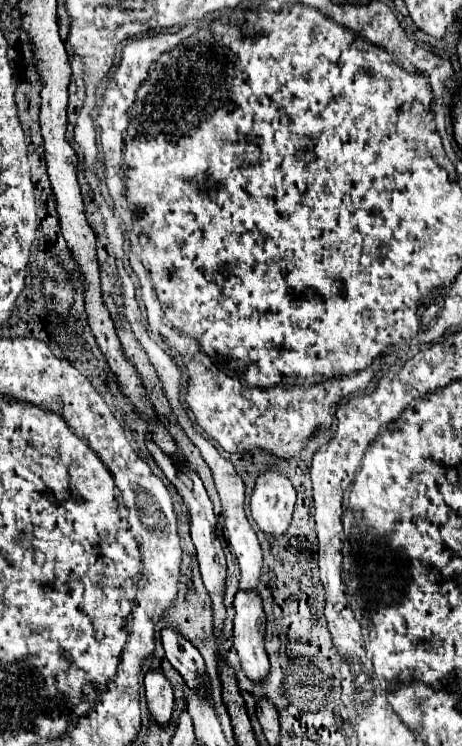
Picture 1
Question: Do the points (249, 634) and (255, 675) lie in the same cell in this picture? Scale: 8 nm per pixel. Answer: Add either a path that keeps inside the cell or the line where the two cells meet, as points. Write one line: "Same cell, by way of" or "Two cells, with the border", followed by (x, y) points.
Same cell, by way of (252, 661)

